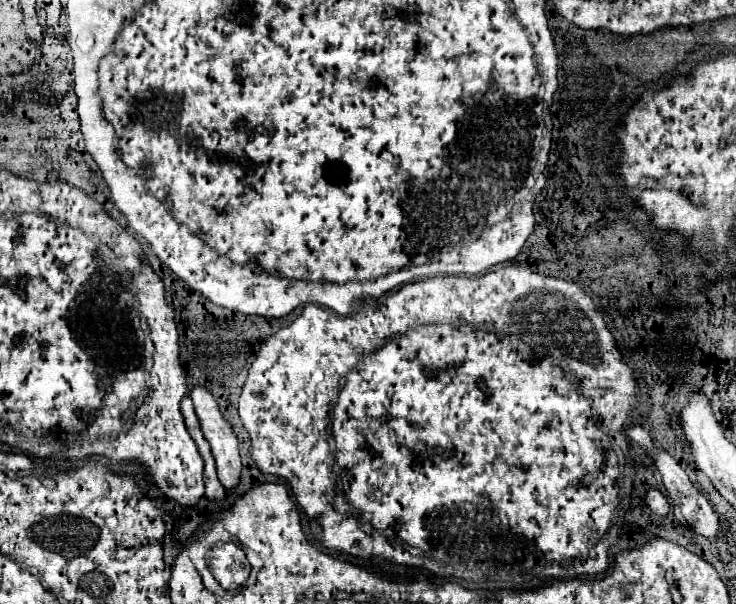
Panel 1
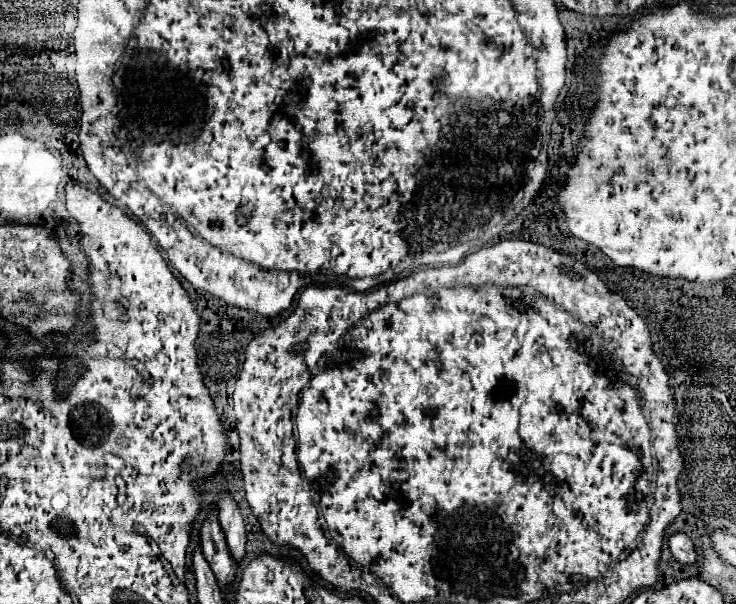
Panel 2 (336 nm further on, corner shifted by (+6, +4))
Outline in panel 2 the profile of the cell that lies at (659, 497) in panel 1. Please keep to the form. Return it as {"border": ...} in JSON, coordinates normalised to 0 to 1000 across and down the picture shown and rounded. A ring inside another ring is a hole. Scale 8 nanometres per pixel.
{"border":[[[916,881],[910,884],[908,891],[908,904],[910,904],[910,914],[916,917],[916,924],[927,934],[938,934],[946,927],[946,914],[943,914],[943,901],[938,894],[935,884],[929,881]]]}

